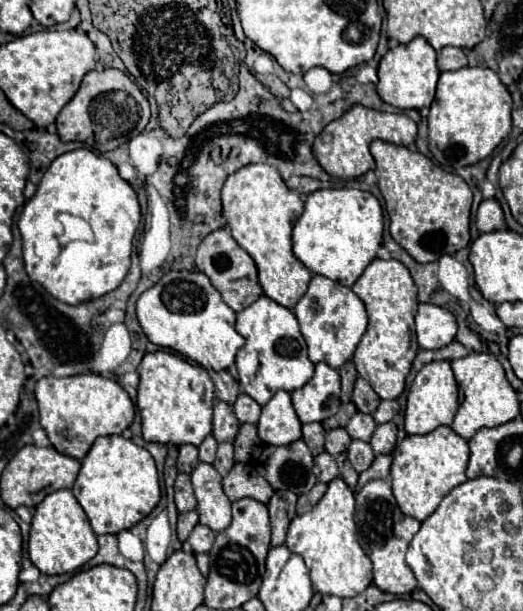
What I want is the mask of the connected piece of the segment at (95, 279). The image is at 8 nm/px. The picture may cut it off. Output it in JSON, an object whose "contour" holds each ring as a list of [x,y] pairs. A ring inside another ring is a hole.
{"contour":[[[83,147],[63,153],[45,171],[35,195],[25,203],[17,221],[27,275],[67,305],[99,299],[117,289],[125,279],[139,223],[137,195],[119,177],[117,167],[109,159]]]}

